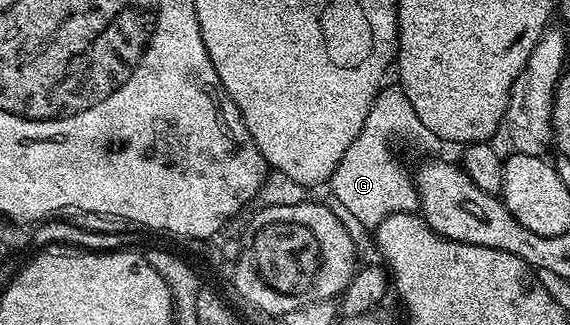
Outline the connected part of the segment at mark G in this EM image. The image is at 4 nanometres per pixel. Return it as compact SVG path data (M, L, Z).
M398 84L388 85L381 85L376 93L362 132L354 136L354 144L346 148L346 156L338 160L338 168L334 168L330 179L331 197L341 201L365 228L380 226L382 220L395 214L411 214L420 205L413 175L410 170L408 174L396 155L396 142L413 142L416 146L434 142L430 128L418 120L418 112L414 112L410 100L406 100L404 89Z

